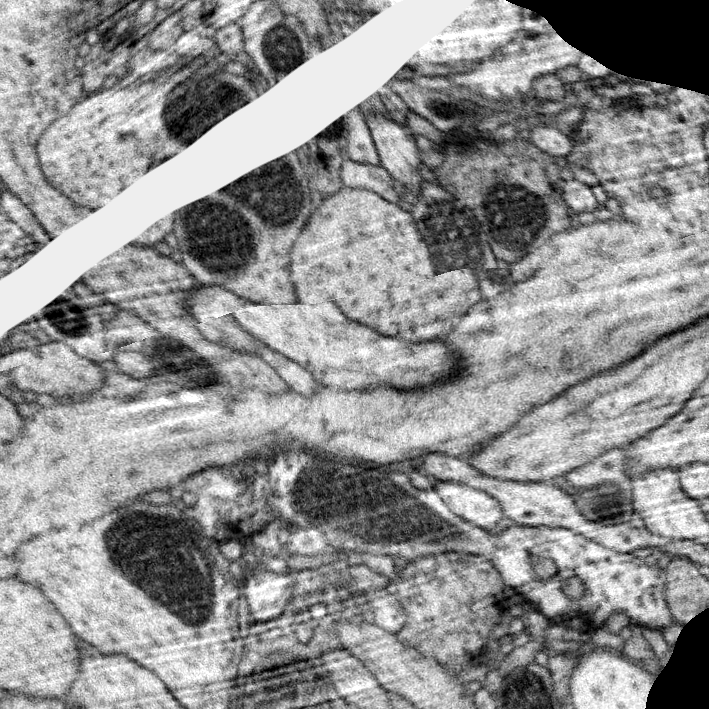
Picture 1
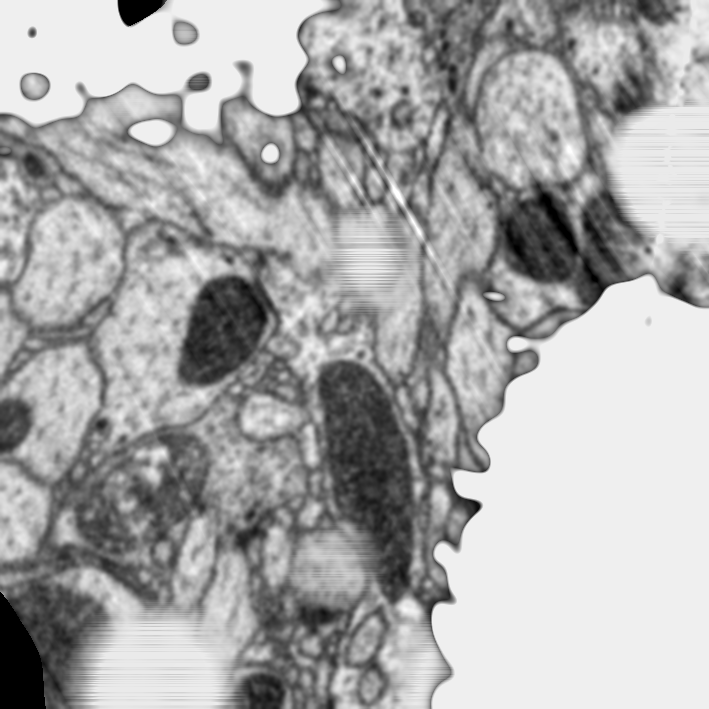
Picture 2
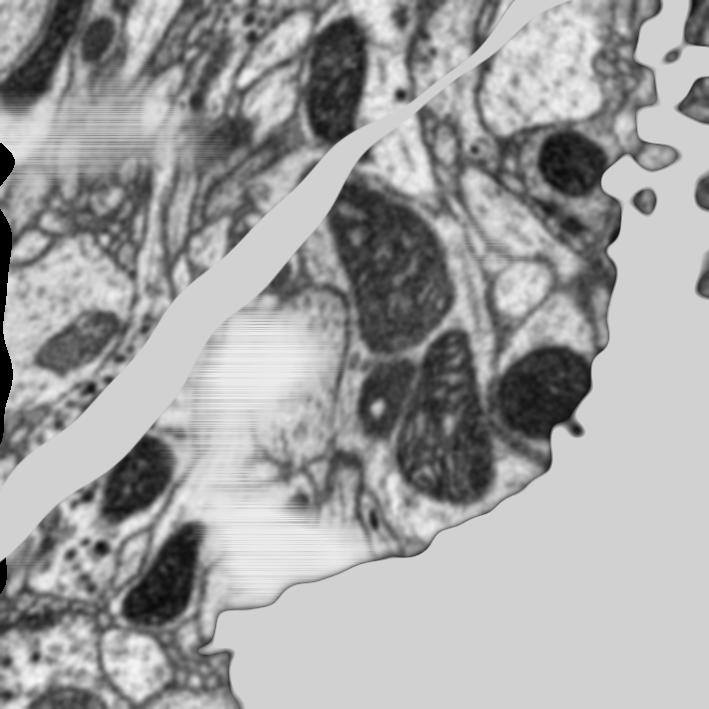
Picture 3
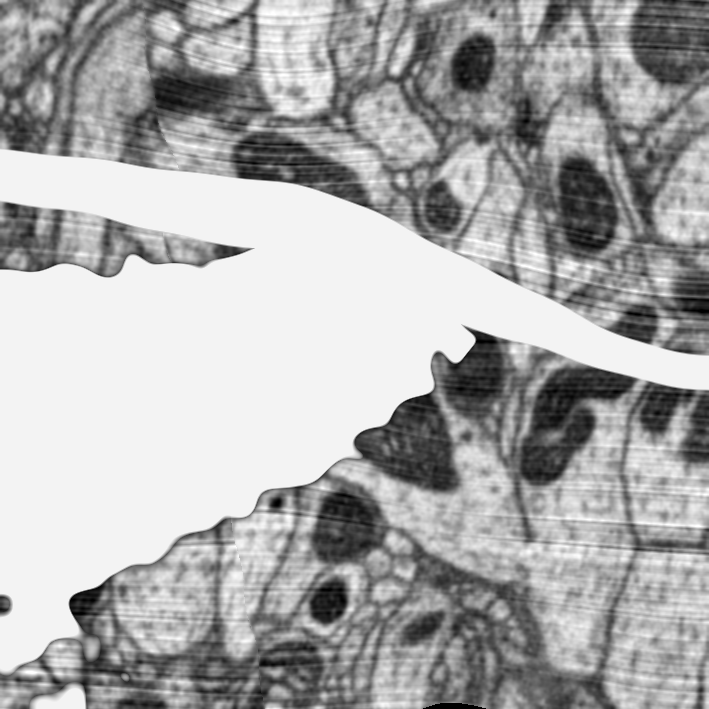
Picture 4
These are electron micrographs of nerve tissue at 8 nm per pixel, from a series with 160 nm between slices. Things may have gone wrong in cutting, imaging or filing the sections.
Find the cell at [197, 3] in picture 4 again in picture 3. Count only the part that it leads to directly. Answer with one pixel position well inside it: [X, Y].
[289, 38]

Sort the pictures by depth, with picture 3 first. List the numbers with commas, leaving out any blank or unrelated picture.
3, 4, 1, 2

